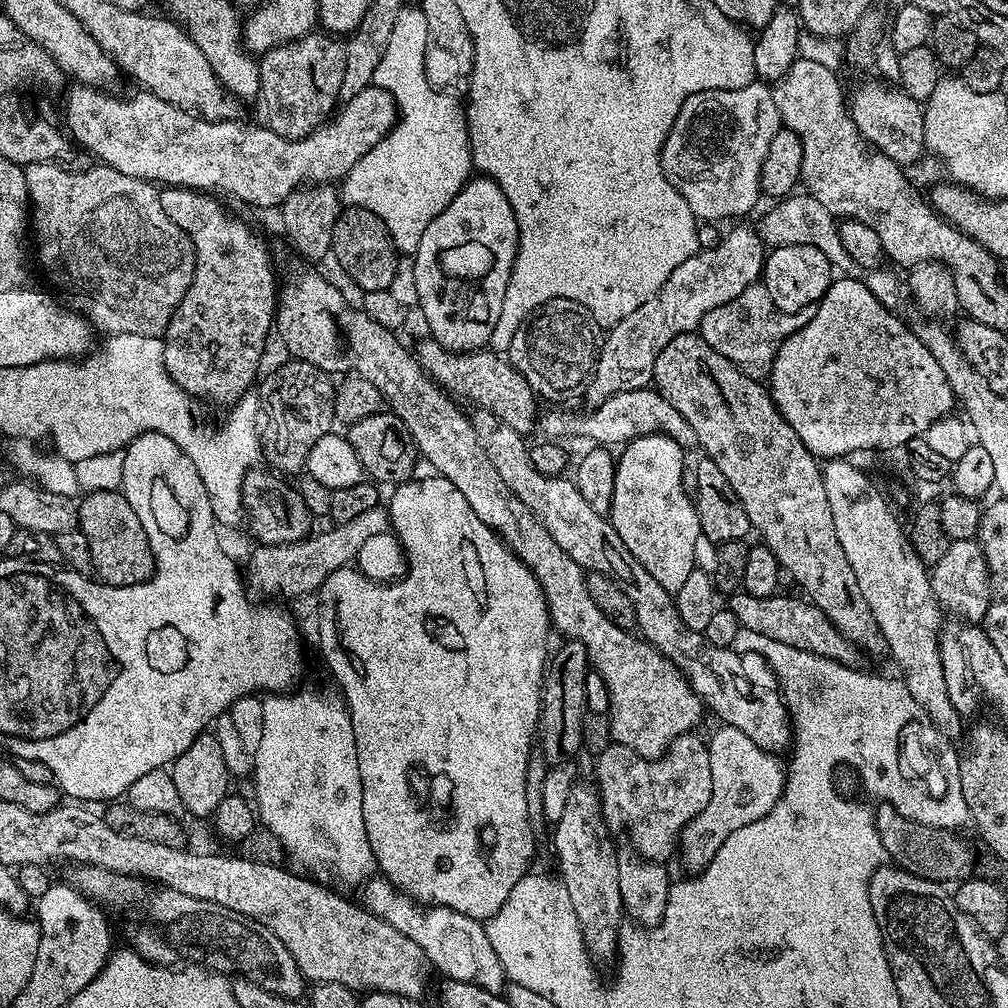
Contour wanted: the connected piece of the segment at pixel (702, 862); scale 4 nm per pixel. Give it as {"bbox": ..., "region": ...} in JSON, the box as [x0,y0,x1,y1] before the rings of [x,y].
{"bbox":[678,726,786,870],"region":[[[720,726],[712,737],[707,737],[706,743],[712,775],[710,802],[706,802],[706,810],[695,816],[678,837],[679,843],[684,843],[684,864],[696,868],[692,870],[703,870],[734,830],[770,814],[784,794],[786,779],[781,757],[754,746],[742,730]]]}

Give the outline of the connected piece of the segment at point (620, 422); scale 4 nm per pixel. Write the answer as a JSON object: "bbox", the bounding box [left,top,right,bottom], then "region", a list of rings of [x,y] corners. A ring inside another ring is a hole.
{"bbox":[543,386,696,446],"region":[[[648,386],[614,394],[587,414],[589,416],[575,416],[572,412],[548,412],[544,416],[543,413],[543,435],[548,438],[589,436],[592,439],[591,443],[596,446],[623,446],[638,436],[649,436],[658,432],[662,436],[669,436],[681,446],[696,444],[696,435],[686,418],[682,418],[682,414],[678,414],[678,410],[674,410],[674,406],[670,406],[670,402],[666,402],[664,396]]]}

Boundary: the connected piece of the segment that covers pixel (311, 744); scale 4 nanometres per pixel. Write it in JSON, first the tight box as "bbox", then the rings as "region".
{"bbox":[252,688,375,883],"region":[[[304,688],[301,692],[289,691],[287,694],[272,694],[263,701],[262,706],[262,733],[258,749],[253,753],[252,782],[256,790],[254,804],[259,823],[270,830],[276,836],[283,848],[308,866],[330,866],[344,880],[361,883],[372,873],[375,867],[373,851],[370,850],[369,839],[366,838],[366,826],[362,817],[362,782],[358,769],[357,739],[354,738],[354,730],[351,715],[343,701],[338,698],[335,691],[315,692],[312,688]]]}

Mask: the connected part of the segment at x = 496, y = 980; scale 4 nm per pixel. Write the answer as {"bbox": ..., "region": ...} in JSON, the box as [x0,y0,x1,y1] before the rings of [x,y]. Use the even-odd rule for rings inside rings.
{"bbox":[360,876,505,995],"region":[[[383,876],[371,877],[363,885],[363,888],[362,899],[360,899],[363,907],[367,908],[374,915],[384,919],[390,926],[402,932],[404,936],[408,936],[408,938],[414,940],[424,952],[427,963],[431,967],[433,965],[442,974],[441,977],[449,980],[470,982],[482,986],[483,989],[490,990],[491,993],[496,995],[499,995],[505,989],[504,963],[498,958],[494,947],[490,945],[489,940],[491,936],[488,934],[487,927],[481,921],[470,918],[469,915],[462,914],[461,911],[456,911],[444,905],[421,904],[393,886]]]}

